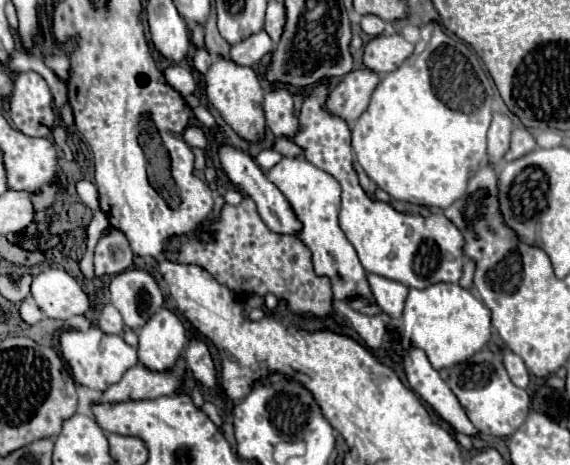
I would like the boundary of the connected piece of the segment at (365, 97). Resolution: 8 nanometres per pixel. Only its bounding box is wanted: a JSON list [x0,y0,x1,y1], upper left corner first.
[324,69,380,123]

